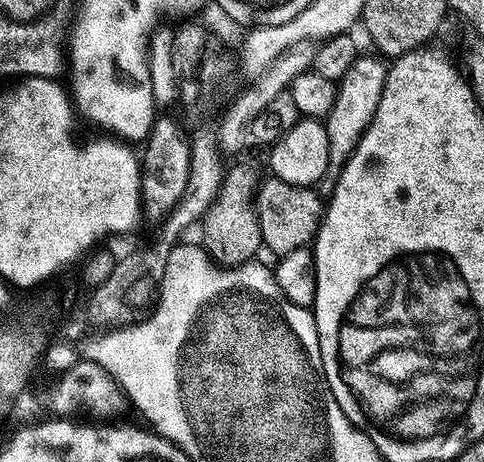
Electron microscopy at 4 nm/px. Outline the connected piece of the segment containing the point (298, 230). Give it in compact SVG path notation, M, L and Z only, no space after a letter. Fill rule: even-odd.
M267 178L259 185L258 193L254 199L253 212L259 215L257 225L262 236L262 243L271 247L275 254L286 254L298 248L307 248L319 235L319 226L323 223L325 211L324 201L319 201L320 193L314 187L302 188L293 186L289 182L281 182L274 178Z

